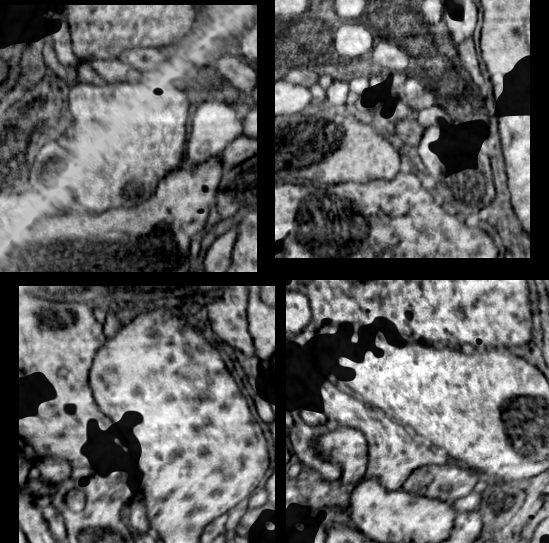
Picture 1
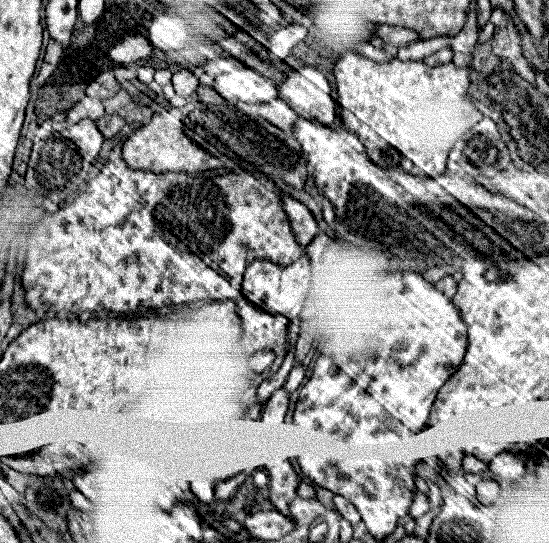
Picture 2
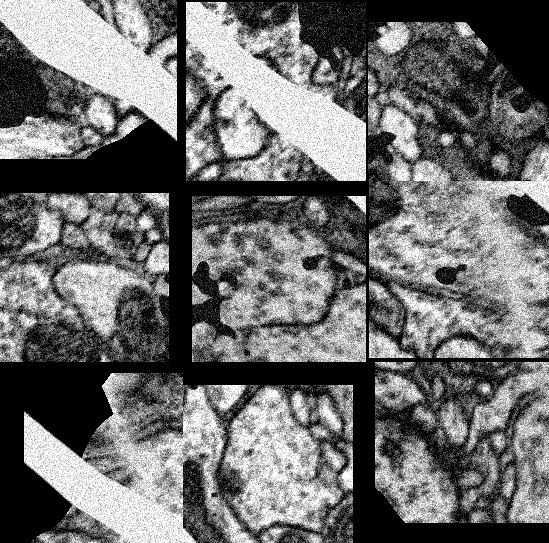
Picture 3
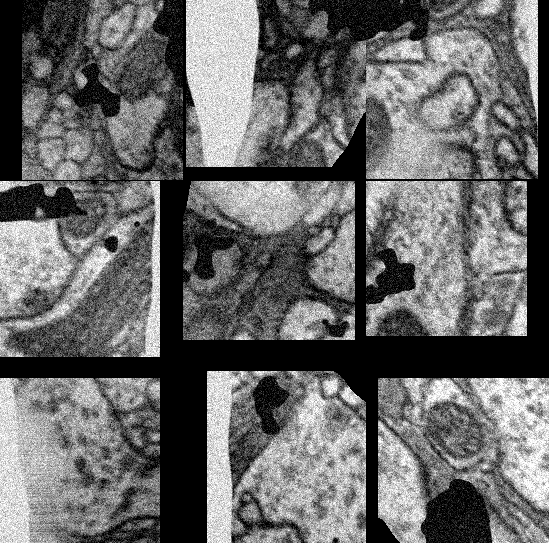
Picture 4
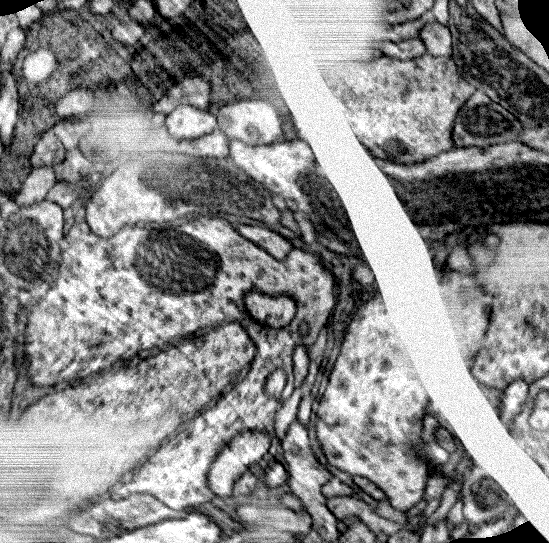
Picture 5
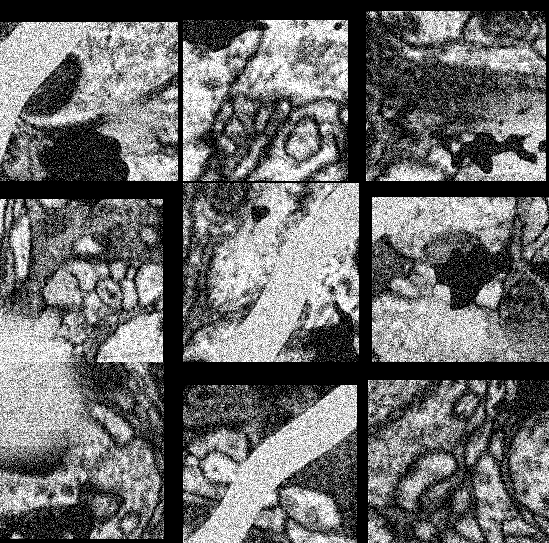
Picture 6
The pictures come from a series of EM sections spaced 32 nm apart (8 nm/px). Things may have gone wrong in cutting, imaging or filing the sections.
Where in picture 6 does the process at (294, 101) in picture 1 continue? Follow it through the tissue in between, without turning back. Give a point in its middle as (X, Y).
(218, 469)

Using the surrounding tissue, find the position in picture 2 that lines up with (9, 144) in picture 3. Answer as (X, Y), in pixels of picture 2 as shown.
(542, 317)

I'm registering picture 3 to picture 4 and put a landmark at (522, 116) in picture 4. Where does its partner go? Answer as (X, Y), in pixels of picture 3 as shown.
(204, 206)

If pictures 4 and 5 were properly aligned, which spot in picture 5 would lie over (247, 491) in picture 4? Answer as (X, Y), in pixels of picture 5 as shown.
(499, 237)

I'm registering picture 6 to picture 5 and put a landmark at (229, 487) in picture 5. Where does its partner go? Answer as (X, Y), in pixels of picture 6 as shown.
(413, 500)

